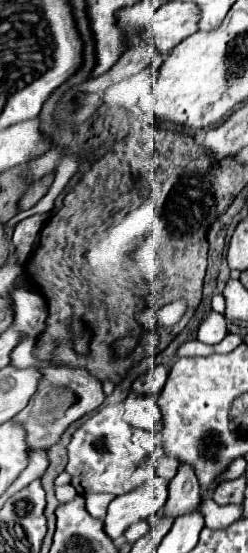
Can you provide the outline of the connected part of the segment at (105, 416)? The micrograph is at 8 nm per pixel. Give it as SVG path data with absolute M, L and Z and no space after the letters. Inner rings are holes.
M103 406L87 422L83 422L71 436L67 446L67 472L71 474L71 484L77 494L85 496L91 492L105 492L113 496L123 496L141 484L139 468L149 452L143 448L145 432L129 426L123 420L123 406Z

